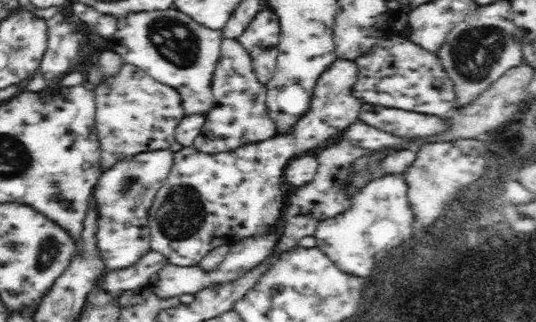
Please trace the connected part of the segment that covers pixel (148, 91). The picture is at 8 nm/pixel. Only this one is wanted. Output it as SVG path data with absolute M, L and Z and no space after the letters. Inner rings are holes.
M124 63L117 75L105 77L92 93L96 101L95 135L100 143L101 171L107 171L122 158L169 149L175 143L175 129L183 117L179 91L156 81L135 65Z

